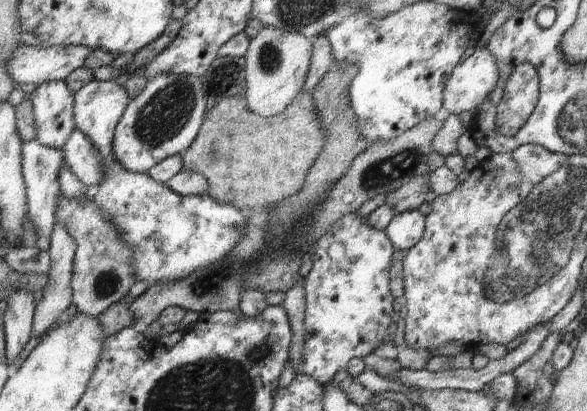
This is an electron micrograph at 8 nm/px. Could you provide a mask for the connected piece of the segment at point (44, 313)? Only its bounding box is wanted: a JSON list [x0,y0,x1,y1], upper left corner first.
[30,223,76,338]

